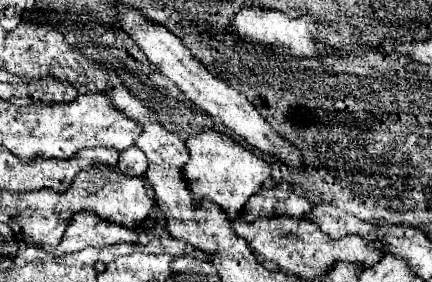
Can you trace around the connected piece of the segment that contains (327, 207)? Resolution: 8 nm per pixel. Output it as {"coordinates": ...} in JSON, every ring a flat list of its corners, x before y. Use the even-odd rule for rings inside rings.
{"coordinates":[[314,204,310,212,302,214,302,218,314,222,322,232,330,232,330,238,338,238,340,214,332,204]]}

